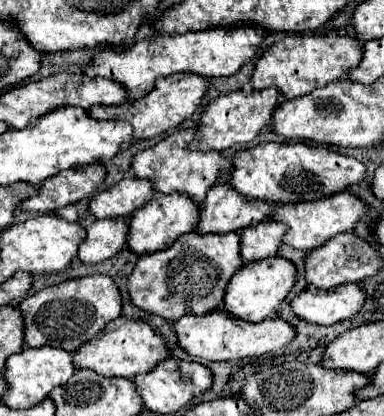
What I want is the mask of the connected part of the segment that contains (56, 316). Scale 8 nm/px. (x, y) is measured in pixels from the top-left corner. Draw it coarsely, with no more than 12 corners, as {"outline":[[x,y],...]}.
{"outline":[[111,277],[23,299],[29,347],[73,351],[121,315]]}

